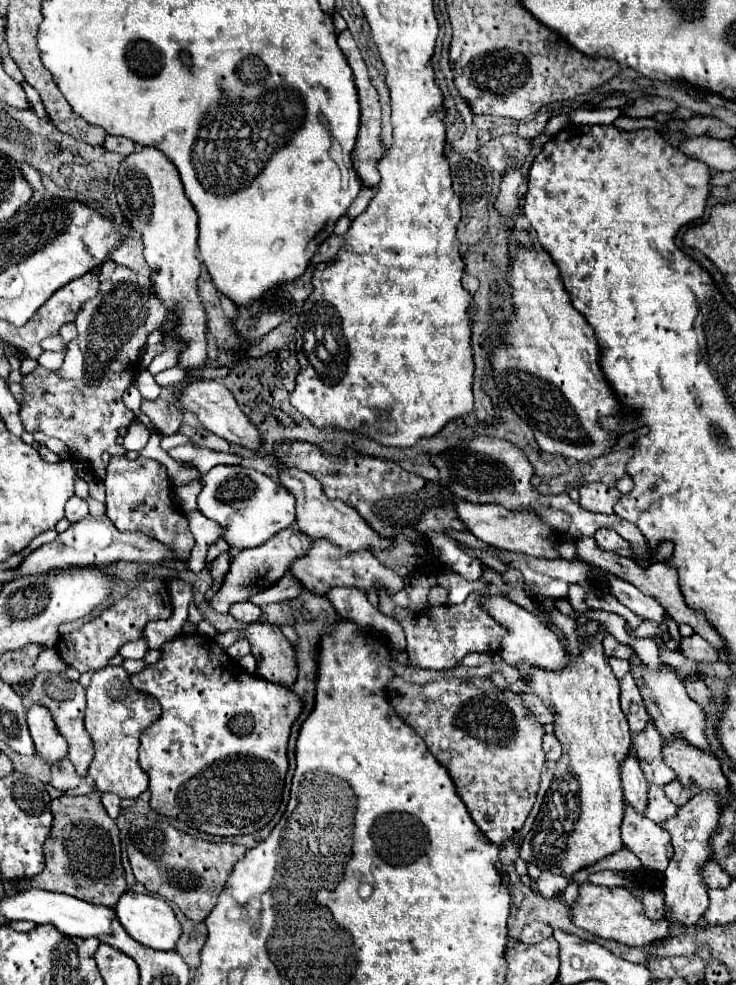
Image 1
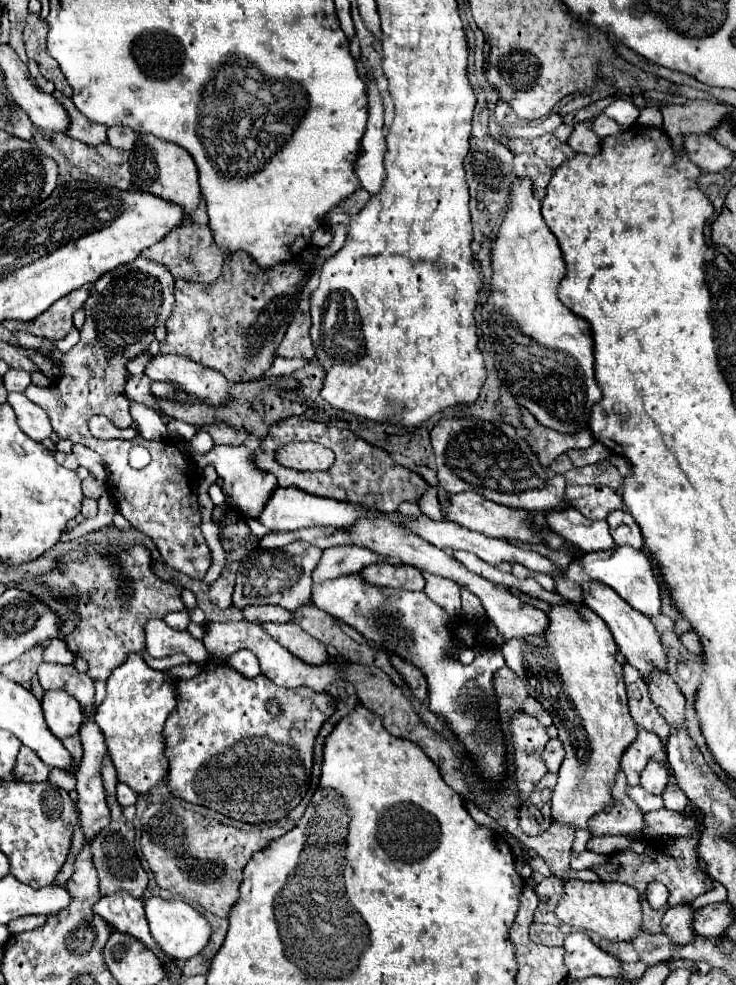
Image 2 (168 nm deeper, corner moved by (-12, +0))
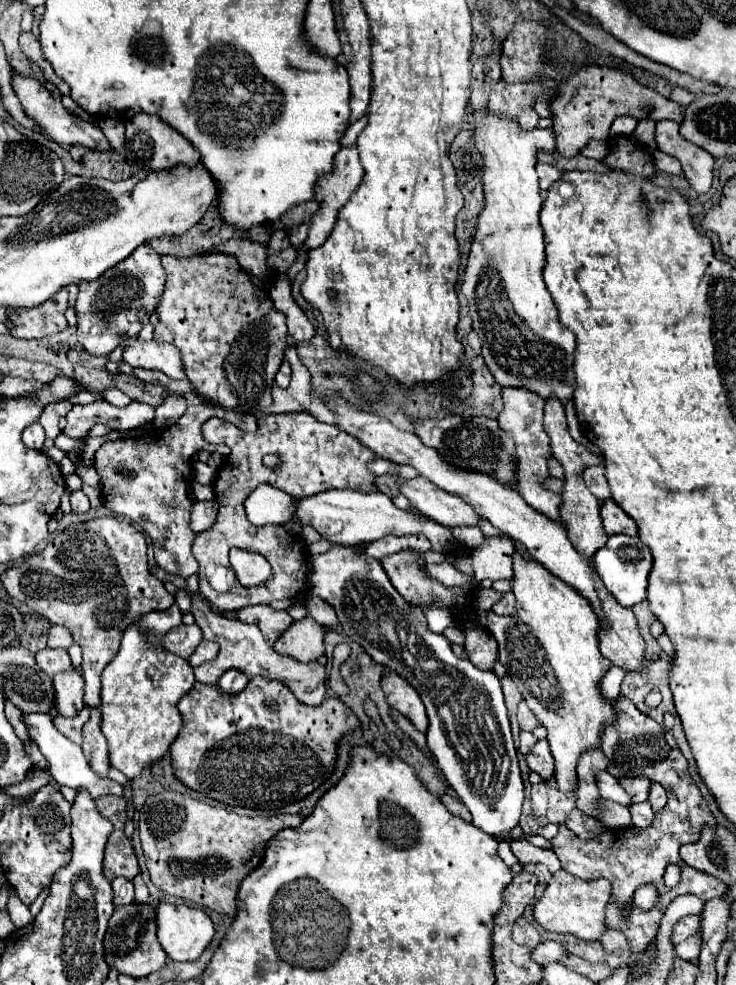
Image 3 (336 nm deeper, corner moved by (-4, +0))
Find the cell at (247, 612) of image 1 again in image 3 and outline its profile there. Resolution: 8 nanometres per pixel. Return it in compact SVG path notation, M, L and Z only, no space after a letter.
M245 606L237 610L235 616L241 622L259 626L269 644L273 644L275 638L279 638L281 632L293 622L293 618L285 610L275 610L271 606Z

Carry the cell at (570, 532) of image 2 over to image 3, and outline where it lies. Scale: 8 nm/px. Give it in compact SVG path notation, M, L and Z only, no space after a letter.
M503 388L503 410L497 416L499 426L511 434L517 446L517 458L519 458L519 494L525 498L525 502L541 512L543 516L557 520L563 524L559 508L561 508L561 498L559 494L551 492L545 488L545 480L549 478L549 468L547 468L547 456L551 454L549 448L549 436L543 428L543 406L545 402L539 400L533 392L523 392L521 388Z

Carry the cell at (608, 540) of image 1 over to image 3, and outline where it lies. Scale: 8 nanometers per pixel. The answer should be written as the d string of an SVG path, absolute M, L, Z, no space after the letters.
M611 498L601 504L601 520L603 520L603 528L609 536L613 536L613 534L637 536L635 522Z

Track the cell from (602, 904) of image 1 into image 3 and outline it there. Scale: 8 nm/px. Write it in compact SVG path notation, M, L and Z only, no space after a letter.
M565 870L553 874L551 882L547 884L543 896L533 906L535 920L549 932L563 932L573 934L583 940L599 940L607 926L605 926L605 910L611 904L611 882L605 878L597 880L581 880L571 876Z

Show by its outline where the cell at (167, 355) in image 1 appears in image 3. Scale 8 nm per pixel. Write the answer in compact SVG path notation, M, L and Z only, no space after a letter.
M207 252L195 260L161 258L167 274L165 292L157 304L159 324L155 326L157 342L171 342L181 350L187 378L195 384L197 394L209 396L227 410L249 412L255 406L271 404L271 384L287 348L285 314L273 306L271 296L251 282L251 276L239 268L235 256Z

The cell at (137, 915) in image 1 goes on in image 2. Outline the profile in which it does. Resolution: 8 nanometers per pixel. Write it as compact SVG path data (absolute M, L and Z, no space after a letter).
M153 896L145 900L145 912L147 912L151 936L167 954L171 954L177 960L189 960L197 956L211 938L211 924L207 922L207 918L203 918L185 900L163 900Z

